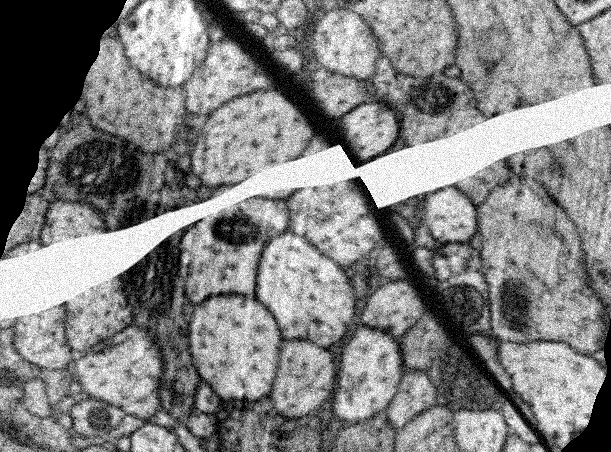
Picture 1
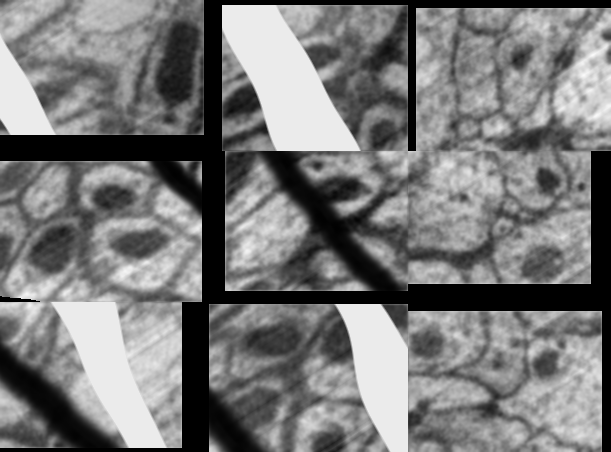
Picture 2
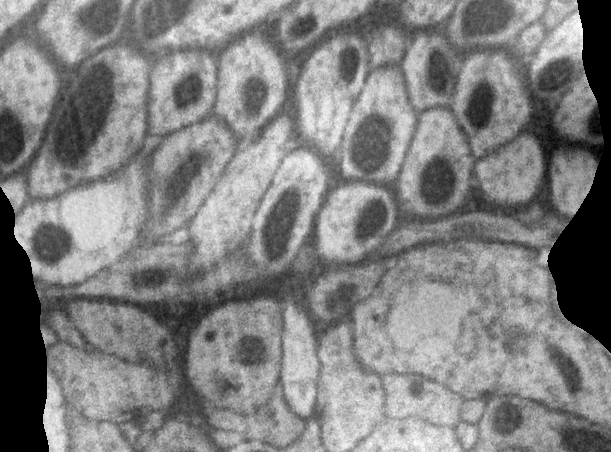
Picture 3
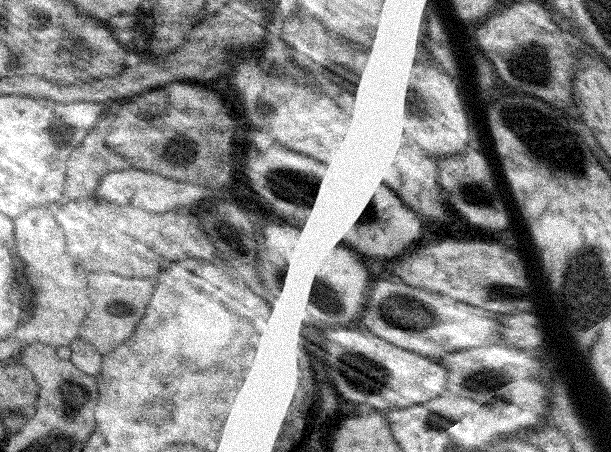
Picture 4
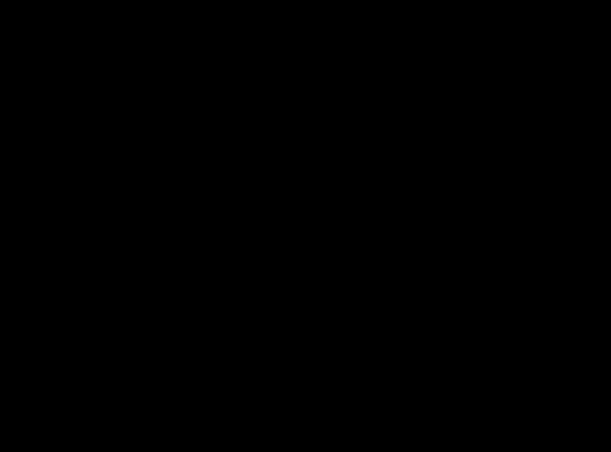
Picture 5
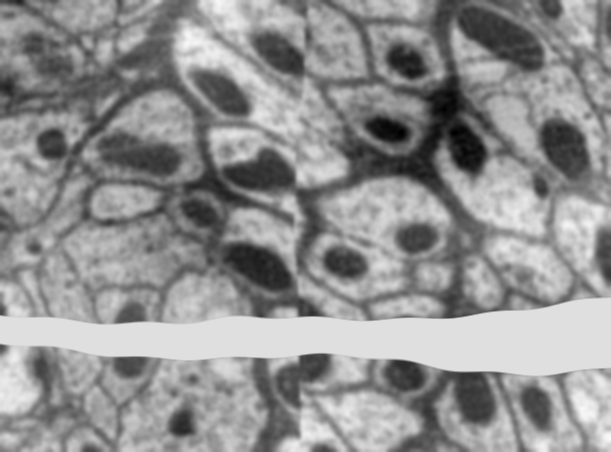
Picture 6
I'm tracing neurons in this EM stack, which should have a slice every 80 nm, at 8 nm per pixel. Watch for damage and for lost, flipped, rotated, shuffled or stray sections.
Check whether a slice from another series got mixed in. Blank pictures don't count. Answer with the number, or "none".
1

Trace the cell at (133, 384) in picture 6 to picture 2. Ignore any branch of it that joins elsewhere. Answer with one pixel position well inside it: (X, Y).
(477, 84)

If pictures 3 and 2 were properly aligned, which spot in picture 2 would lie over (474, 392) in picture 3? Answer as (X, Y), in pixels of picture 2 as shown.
(455, 127)

